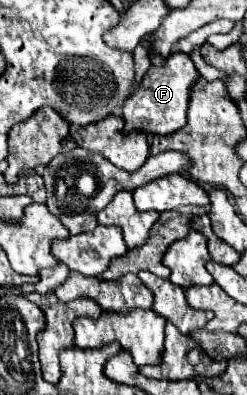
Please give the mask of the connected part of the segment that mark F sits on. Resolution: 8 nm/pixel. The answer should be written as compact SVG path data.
M176 51L168 57L164 67L150 67L140 85L134 89L132 97L124 103L124 121L126 131L140 131L148 135L168 135L176 129L182 129L186 121L186 105L188 105L188 91L192 81L196 81L198 71L192 65L190 57Z

